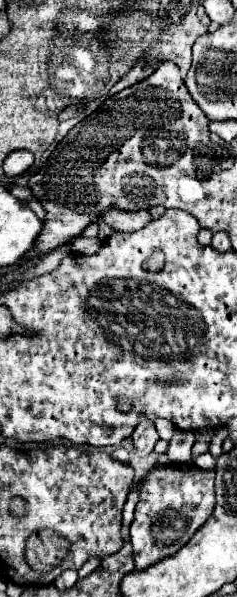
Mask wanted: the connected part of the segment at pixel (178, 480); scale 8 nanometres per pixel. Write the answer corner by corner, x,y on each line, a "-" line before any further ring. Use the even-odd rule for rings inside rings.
166,466
154,470
146,484
140,488
140,502
130,526
134,562
138,570
144,570
166,556
176,554
192,534
208,520
214,510
214,472
200,468
176,468

